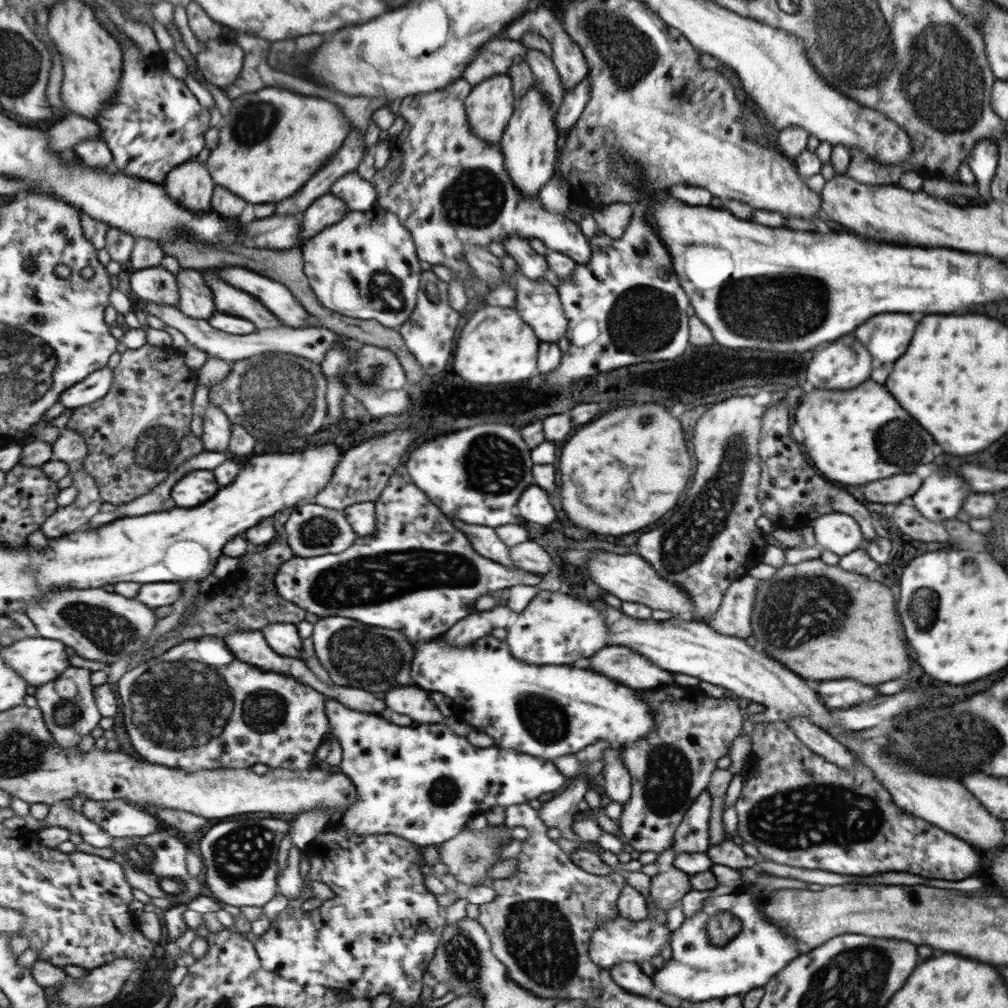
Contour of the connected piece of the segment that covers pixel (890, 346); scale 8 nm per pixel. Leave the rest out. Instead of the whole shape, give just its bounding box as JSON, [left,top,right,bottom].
[854,312,916,364]

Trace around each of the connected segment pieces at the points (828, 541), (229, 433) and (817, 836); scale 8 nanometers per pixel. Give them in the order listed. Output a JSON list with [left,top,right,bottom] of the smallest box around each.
[[811,513,865,557],[203,403,233,453],[734,721,984,880]]

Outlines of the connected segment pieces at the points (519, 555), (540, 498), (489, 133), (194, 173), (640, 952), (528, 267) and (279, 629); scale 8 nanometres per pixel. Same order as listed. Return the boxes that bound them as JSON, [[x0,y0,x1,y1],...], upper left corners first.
[[509,542,554,575],[518,486,556,524],[463,73,516,144],[165,157,217,212],[589,917,669,971],[501,236,549,280],[263,622,305,660]]

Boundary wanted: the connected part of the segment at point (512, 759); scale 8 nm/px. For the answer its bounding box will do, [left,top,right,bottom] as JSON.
[327,698,572,846]

